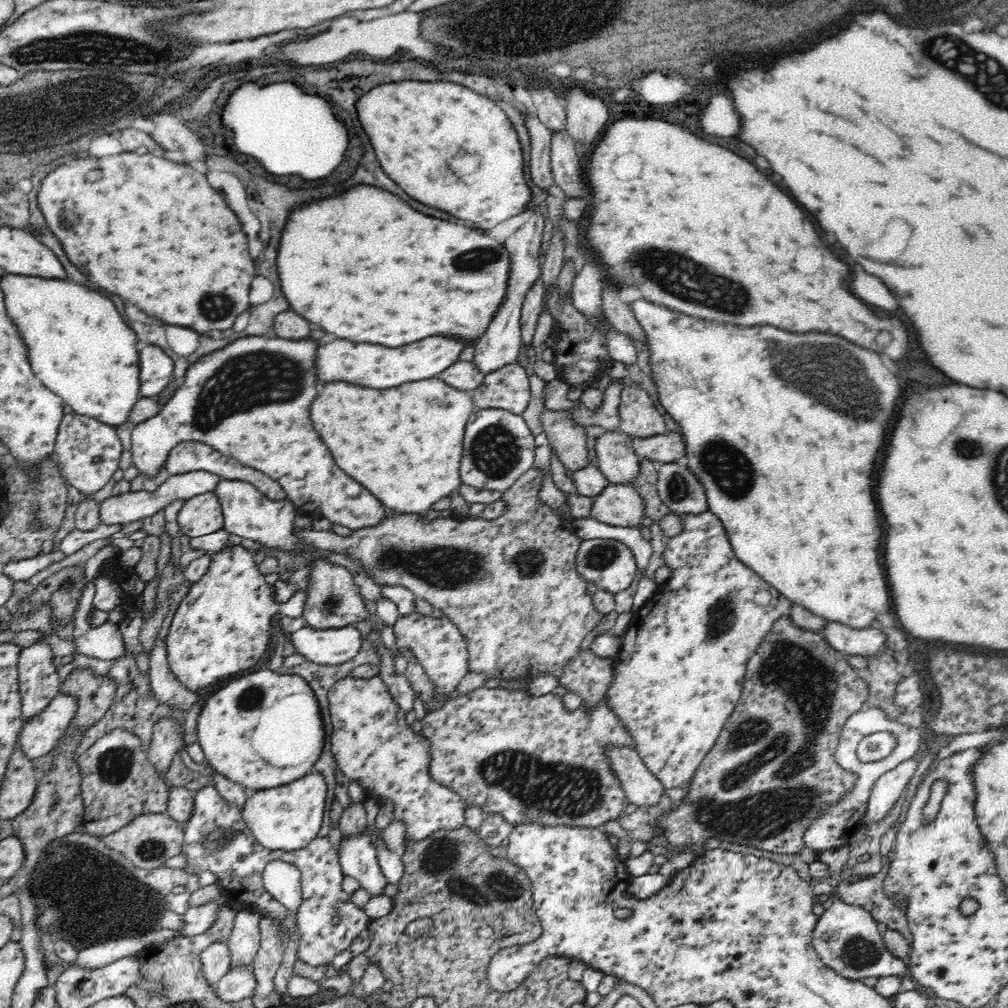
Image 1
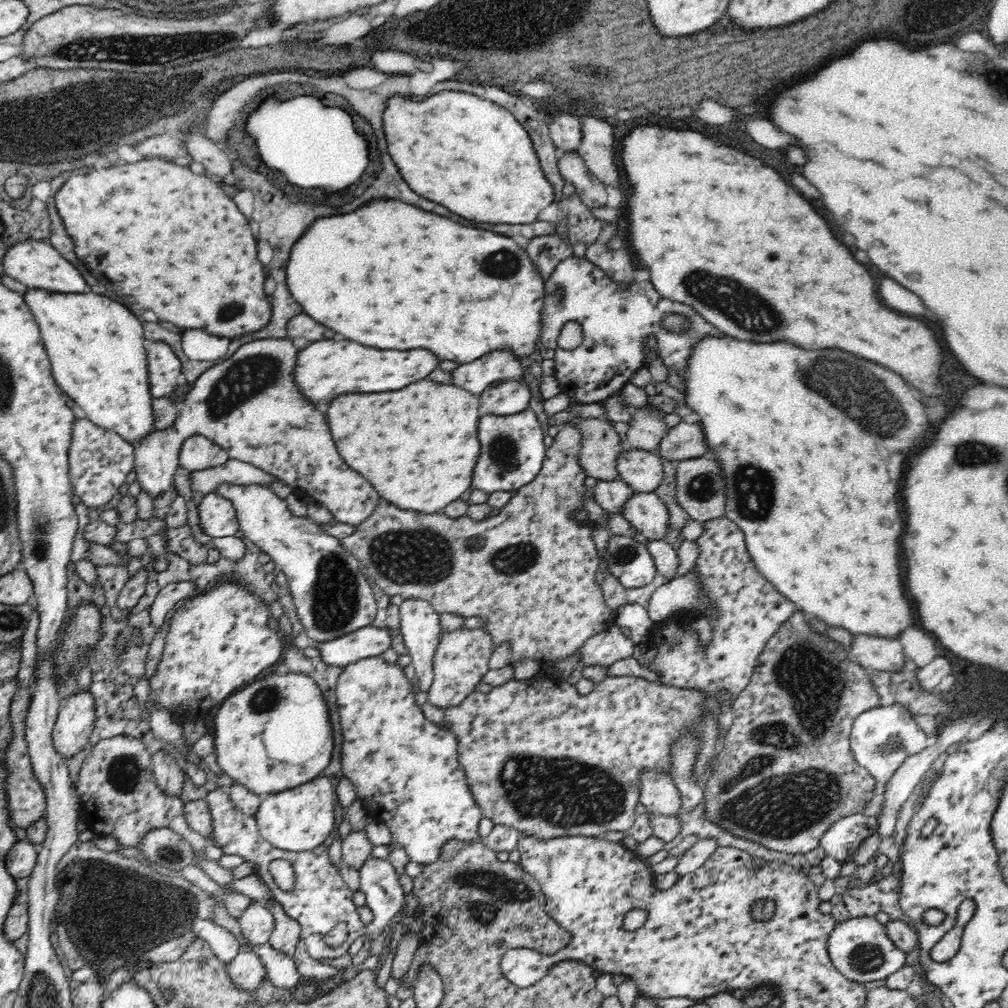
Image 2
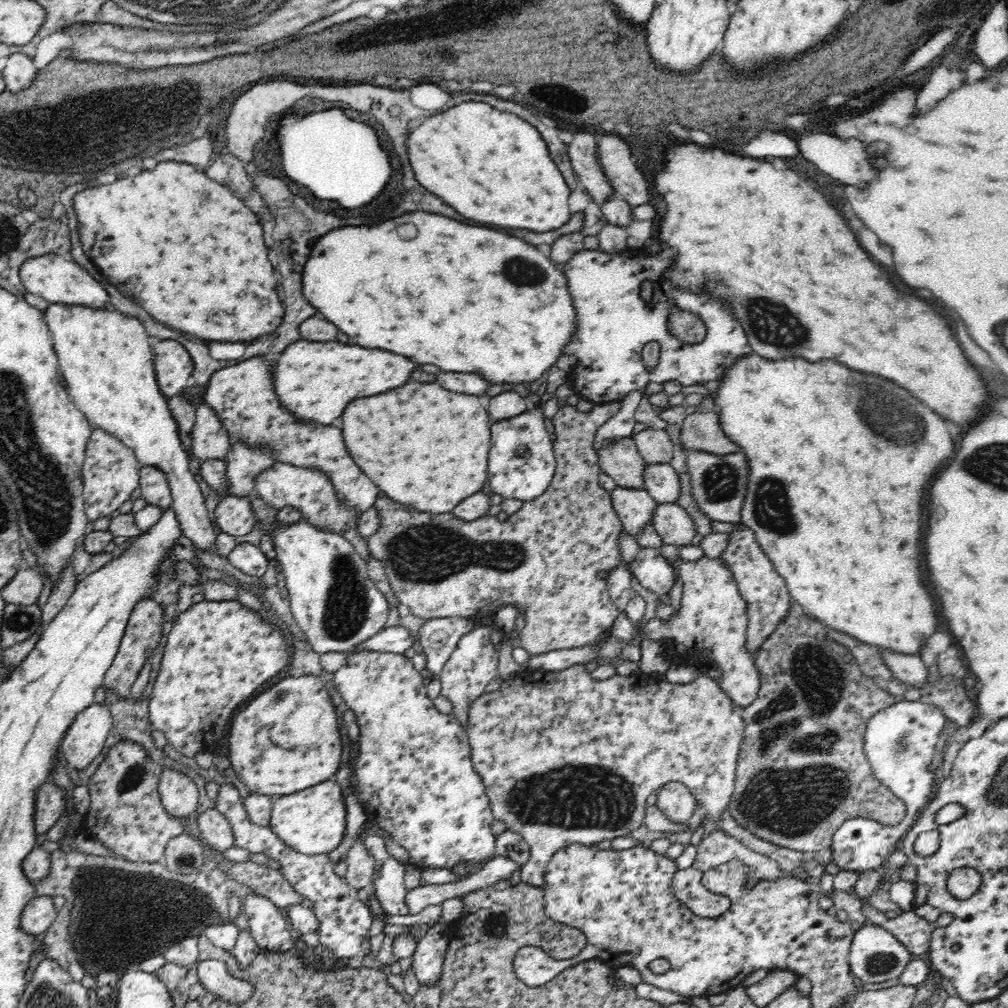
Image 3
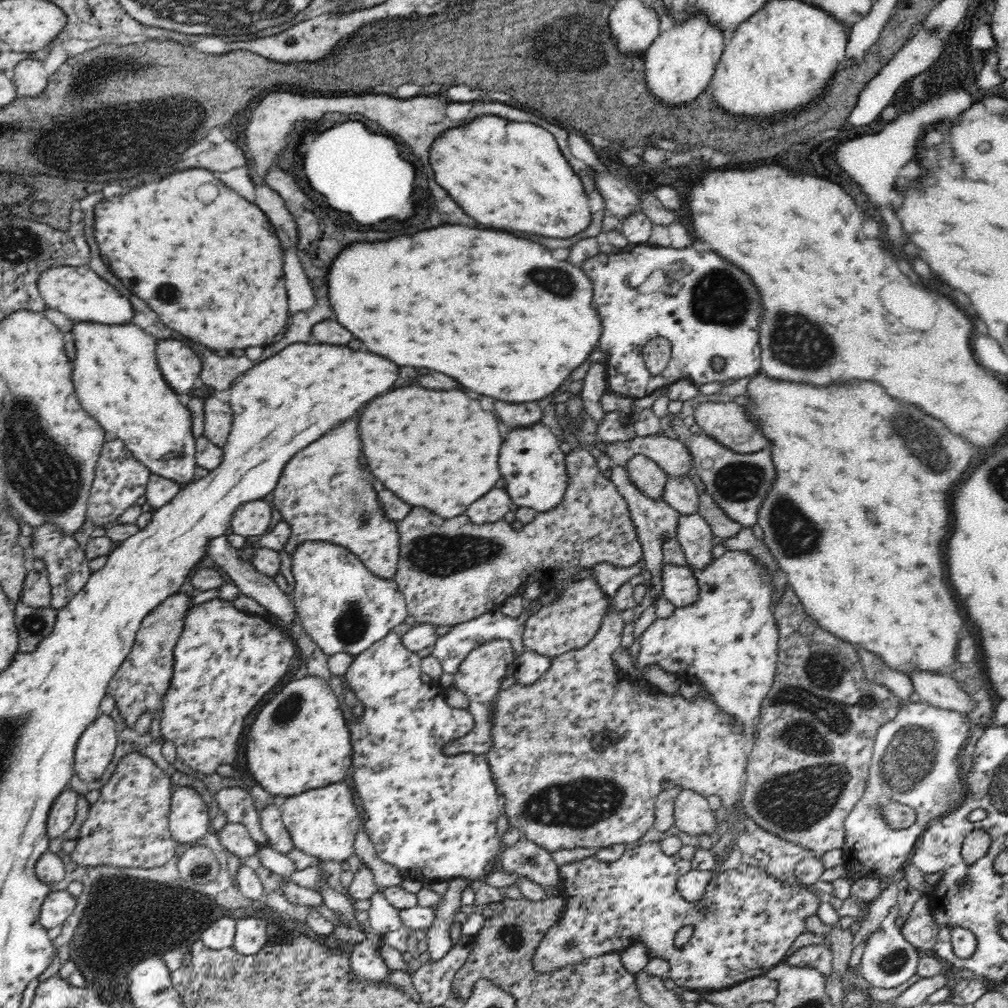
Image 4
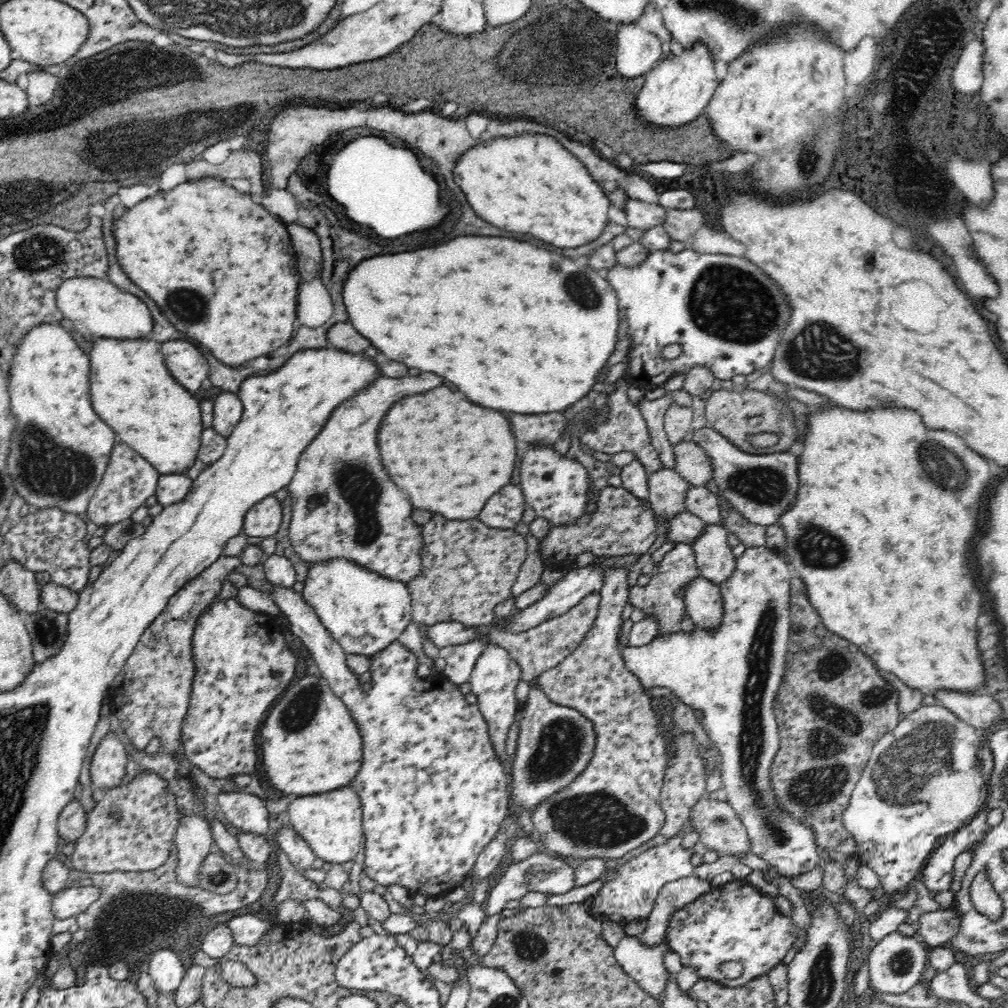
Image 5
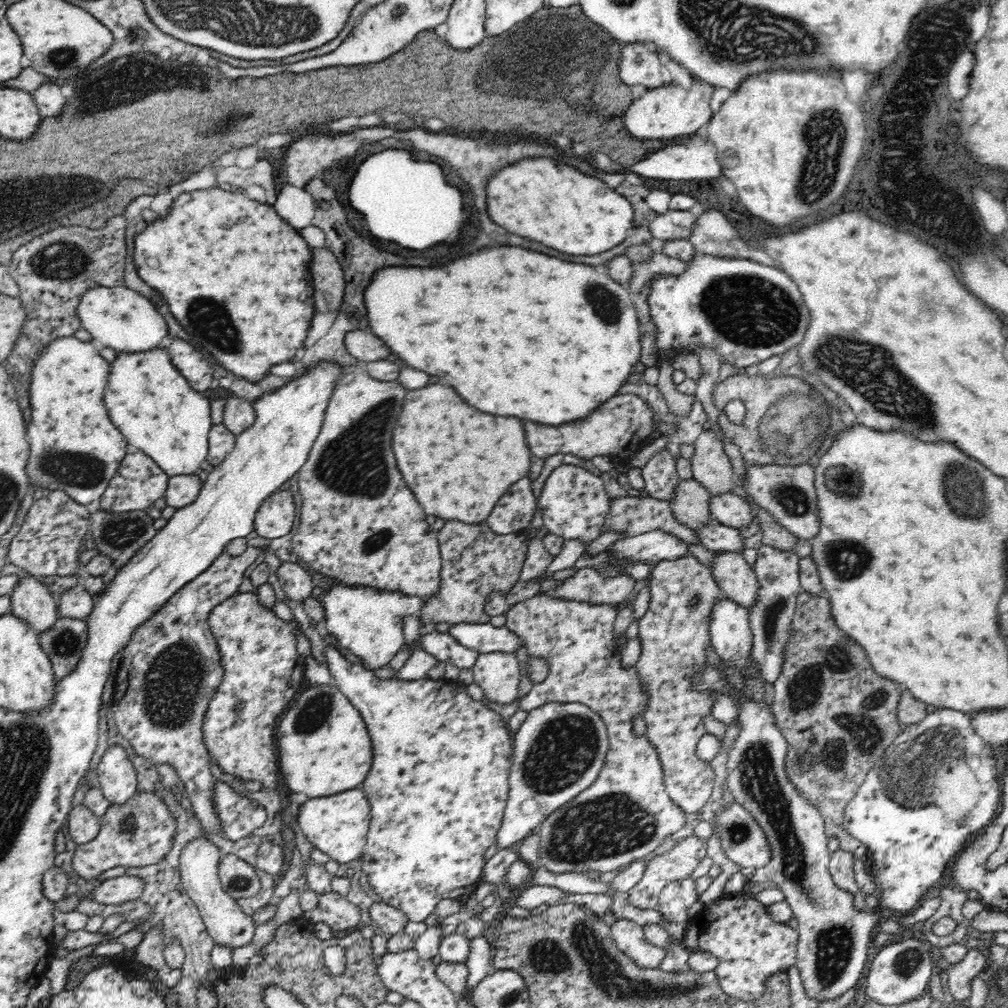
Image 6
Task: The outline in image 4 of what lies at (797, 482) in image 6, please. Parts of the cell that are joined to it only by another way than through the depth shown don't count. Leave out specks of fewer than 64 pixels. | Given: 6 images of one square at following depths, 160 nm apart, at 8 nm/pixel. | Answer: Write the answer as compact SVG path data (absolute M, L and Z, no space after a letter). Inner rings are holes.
M671 418L668 423L669 429L672 429L677 439L691 452L696 475L700 476L706 487L705 492L712 501L729 519L743 527L751 528L756 524L756 514L776 477L770 450L762 449L754 453L740 454L714 441L704 432L690 433L681 418Z

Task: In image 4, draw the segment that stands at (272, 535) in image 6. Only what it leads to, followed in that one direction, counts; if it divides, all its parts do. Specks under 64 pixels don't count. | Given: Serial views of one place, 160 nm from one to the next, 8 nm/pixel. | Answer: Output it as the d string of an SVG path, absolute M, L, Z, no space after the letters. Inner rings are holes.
M262 500L246 502L232 514L230 527L233 534L244 537L267 536L272 522L273 508Z

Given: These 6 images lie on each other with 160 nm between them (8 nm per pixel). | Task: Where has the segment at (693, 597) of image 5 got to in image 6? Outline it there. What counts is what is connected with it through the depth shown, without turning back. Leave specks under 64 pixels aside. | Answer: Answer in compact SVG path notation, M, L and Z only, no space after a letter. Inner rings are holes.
M726 596L719 599L708 616L708 635L710 644L723 662L735 664L737 668L748 666L752 631L744 607Z

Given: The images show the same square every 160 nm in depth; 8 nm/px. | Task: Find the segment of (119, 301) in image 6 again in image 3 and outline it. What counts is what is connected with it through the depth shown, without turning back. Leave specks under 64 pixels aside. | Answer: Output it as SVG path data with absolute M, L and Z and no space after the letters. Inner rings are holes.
M48 252L40 256L32 256L20 264L20 281L27 291L38 294L48 302L59 302L60 304L80 304L100 308L100 306L111 306L106 289L85 268L76 264L73 260L62 254Z

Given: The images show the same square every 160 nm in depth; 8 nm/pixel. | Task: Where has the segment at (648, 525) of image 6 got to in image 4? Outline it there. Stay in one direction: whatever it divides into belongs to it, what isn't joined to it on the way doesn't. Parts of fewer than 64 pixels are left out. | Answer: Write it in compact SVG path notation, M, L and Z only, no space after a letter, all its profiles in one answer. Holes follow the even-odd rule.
M573 437L566 445L564 445L564 463L566 463L566 472L568 476L568 487L564 492L564 499L561 504L558 504L554 509L547 512L536 512L534 518L530 522L524 522L520 531L510 530L510 525L504 519L496 520L496 522L484 522L484 524L476 524L472 522L466 516L458 516L458 518L450 518L450 520L444 520L436 514L432 514L430 510L424 510L424 508L412 508L408 512L408 516L405 516L402 520L396 522L399 535L399 548L398 550L398 562L396 562L396 574L392 576L392 580L396 581L398 589L404 596L405 604L408 613L412 615L417 624L431 624L435 625L434 631L438 636L445 634L450 626L454 624L460 624L460 622L468 622L476 616L482 616L485 613L493 613L499 610L508 598L514 598L521 595L524 588L533 582L538 582L541 590L558 592L558 598L551 601L548 605L542 606L539 611L533 615L533 620L530 623L524 625L524 632L522 632L522 642L525 650L533 650L542 656L560 656L568 651L582 648L586 646L596 631L601 627L602 617L606 616L606 613L610 610L614 610L614 602L601 588L600 583L593 577L593 573L590 569L600 563L608 563L612 566L626 568L634 566L638 561L642 559L642 547L637 540L637 533L635 527L630 521L630 512L627 503L624 498L618 493L616 486L608 478L604 478L603 472L596 464L596 457L594 457L589 451L581 446L582 443Z

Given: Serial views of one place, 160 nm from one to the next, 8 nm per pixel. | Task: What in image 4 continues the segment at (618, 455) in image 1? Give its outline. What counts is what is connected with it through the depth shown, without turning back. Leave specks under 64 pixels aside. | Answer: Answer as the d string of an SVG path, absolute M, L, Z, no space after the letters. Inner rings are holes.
M686 475L669 476L663 491L663 502L666 502L678 514L697 513L698 488Z

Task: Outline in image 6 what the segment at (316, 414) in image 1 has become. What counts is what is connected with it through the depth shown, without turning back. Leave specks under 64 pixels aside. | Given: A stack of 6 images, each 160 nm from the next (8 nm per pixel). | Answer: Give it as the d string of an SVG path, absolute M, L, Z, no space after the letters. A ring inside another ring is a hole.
M438 384L408 392L404 410L396 422L392 448L404 482L410 486L426 514L480 524L510 484L526 476L530 468L530 450L526 446L522 420L480 414L480 410L474 410L472 406L468 406L466 420L466 406L462 408L460 402L462 400L452 388Z

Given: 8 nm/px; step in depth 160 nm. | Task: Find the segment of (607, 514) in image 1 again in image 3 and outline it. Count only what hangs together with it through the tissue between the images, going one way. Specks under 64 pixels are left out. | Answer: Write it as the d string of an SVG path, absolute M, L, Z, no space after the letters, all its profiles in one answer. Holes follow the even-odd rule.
M657 503L650 526L664 545L674 547L691 545L697 532L690 515L675 503Z

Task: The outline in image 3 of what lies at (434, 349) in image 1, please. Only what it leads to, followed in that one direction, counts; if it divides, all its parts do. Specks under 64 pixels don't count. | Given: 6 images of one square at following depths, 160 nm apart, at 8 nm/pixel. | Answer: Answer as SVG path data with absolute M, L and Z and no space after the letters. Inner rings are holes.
M296 341L279 353L275 360L273 379L281 404L299 420L324 426L330 426L340 418L350 400L398 388L406 384L410 374L416 370L416 362L400 354L344 346L338 342Z

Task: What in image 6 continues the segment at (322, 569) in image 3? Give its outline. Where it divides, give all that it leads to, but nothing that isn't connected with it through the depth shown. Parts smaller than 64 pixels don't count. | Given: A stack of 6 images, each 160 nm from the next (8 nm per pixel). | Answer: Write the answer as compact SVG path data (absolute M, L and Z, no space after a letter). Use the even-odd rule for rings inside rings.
M332 576L326 577L328 583L320 585L322 594L316 599L324 608L321 630L334 636L344 650L362 658L369 670L386 666L406 643L403 635L404 617L418 614L423 600L399 590L347 584Z

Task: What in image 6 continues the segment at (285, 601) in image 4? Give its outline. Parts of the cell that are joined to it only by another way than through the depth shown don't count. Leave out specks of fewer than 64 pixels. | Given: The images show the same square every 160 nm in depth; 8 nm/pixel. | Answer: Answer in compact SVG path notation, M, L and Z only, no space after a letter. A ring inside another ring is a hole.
M323 645L322 653L326 659L328 673L332 677L332 684L348 698L348 701L360 711L362 720L368 726L368 735L372 738L372 768L362 782L364 794L370 800L370 824L368 824L368 834L366 834L366 844L360 856L362 873L366 874L368 882L382 901L394 908L402 911L408 920L412 922L422 922L426 917L434 914L437 902L442 898L460 899L464 894L474 892L475 887L480 884L480 874L484 866L484 852L494 844L496 832L502 824L504 808L506 808L509 784L508 774L512 766L513 738L509 727L504 725L500 713L488 709L482 705L481 701L472 698L466 686L460 682L450 680L418 679L414 681L402 679L380 679L375 677L372 670L362 666L354 666L348 661L344 652L336 649L334 645Z

